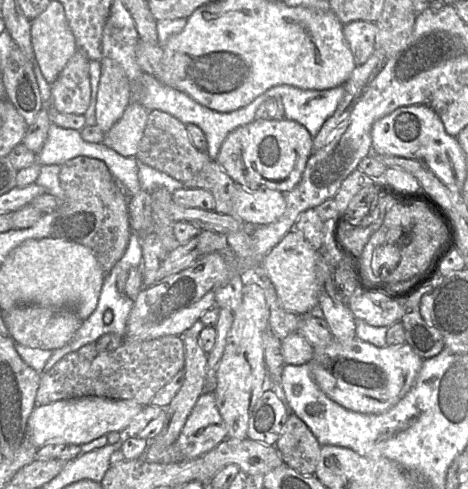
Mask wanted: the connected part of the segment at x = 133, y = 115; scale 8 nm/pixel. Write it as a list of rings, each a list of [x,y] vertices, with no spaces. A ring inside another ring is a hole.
[[[131,101],[120,119],[105,134],[110,139],[110,148],[123,157],[135,157],[149,112],[140,102]]]

